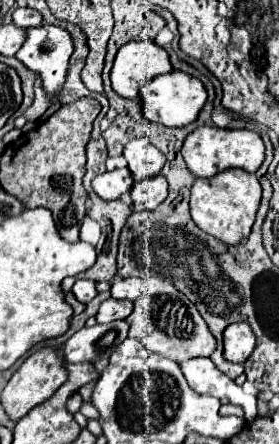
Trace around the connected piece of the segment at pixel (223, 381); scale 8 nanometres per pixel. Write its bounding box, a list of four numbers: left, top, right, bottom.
[180,357,256,421]

